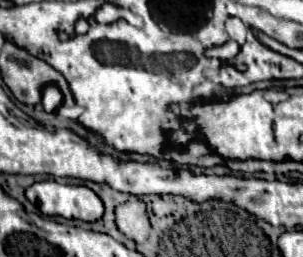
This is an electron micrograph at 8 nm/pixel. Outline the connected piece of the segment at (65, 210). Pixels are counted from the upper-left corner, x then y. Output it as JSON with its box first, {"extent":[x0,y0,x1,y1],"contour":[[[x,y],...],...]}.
{"extent":[27,181,105,221],"contour":[[[57,181],[33,183],[27,189],[27,199],[41,209],[43,215],[79,219],[79,221],[99,221],[103,217],[105,205],[85,185],[61,185]]]}

